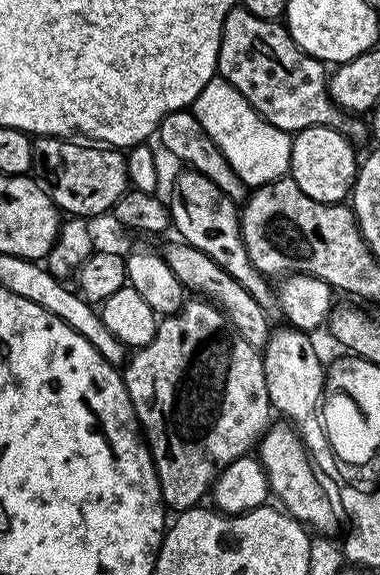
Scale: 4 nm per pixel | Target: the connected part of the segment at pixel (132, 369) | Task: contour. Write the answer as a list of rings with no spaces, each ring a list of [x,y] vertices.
[[[208,300],[186,301],[177,313],[162,317],[153,339],[134,354],[124,367],[123,377],[141,433],[153,455],[161,500],[170,511],[189,510],[210,493],[221,470],[246,457],[271,425],[261,354],[230,326],[225,311]]]

